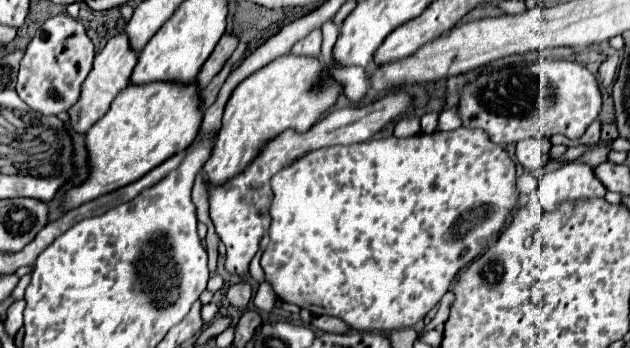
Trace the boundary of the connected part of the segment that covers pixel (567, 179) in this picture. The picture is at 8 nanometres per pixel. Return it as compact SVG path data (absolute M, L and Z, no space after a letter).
M566 162L538 178L538 200L544 210L554 210L568 198L602 198L604 194L604 184L596 178L594 168L584 162Z

